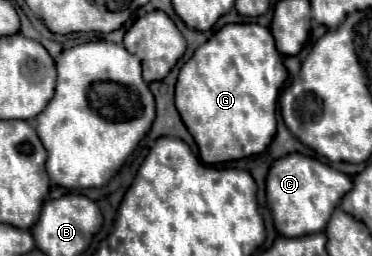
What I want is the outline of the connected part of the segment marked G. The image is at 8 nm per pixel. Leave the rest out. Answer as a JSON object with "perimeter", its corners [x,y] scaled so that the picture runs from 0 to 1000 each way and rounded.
{"perimeter":[[[618,90],[538,176],[516,230],[495,246],[473,324],[473,426],[522,535],[538,621],[554,645],[656,621],[704,598],[742,520],[742,395],[769,316],[758,215],[737,184],[731,129],[694,90]]]}

